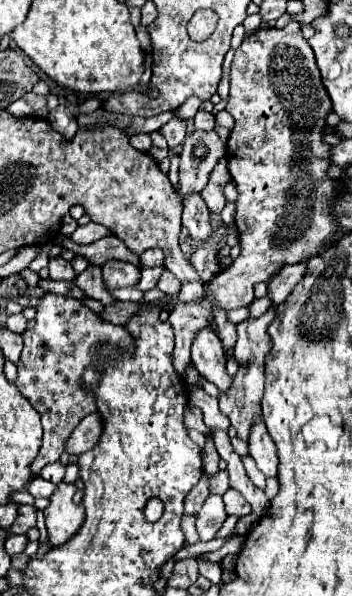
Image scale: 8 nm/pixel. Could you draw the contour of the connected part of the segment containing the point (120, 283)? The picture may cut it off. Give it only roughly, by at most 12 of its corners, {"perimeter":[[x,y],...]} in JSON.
{"perimeter":[[126,261],[102,265],[110,289],[136,285],[140,269]]}

